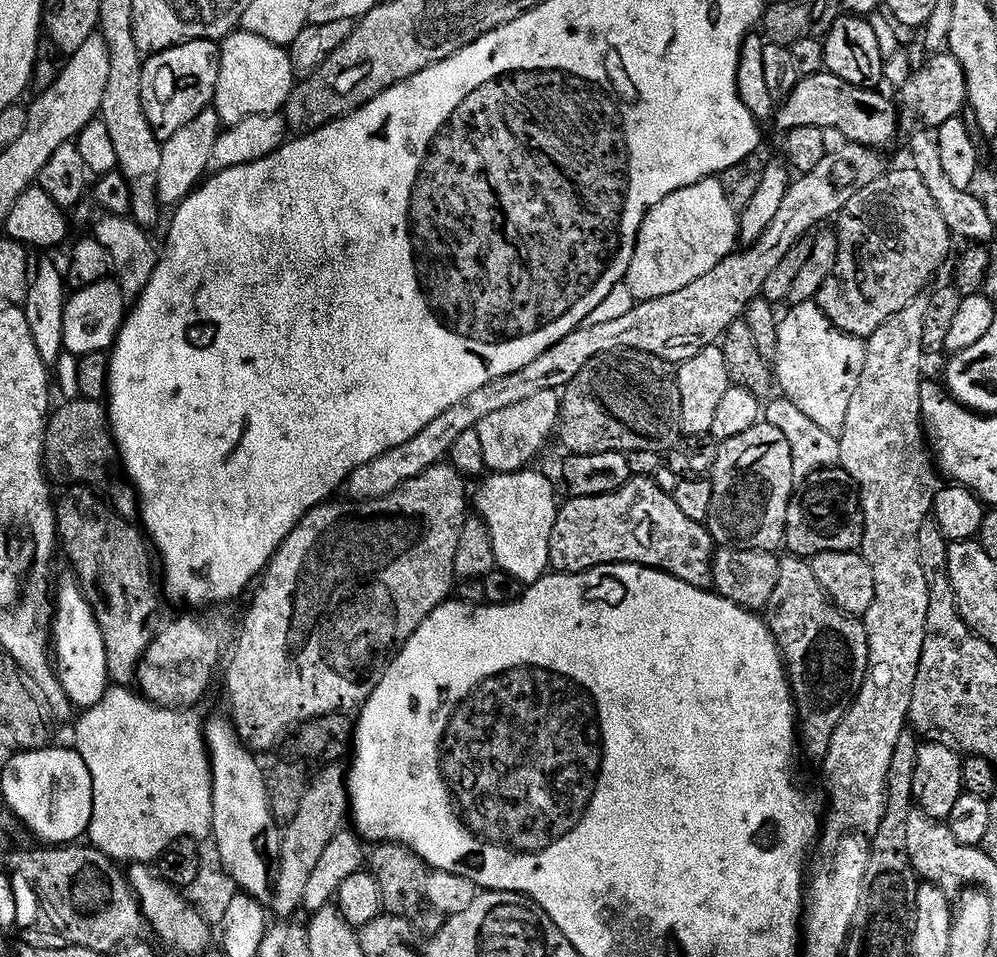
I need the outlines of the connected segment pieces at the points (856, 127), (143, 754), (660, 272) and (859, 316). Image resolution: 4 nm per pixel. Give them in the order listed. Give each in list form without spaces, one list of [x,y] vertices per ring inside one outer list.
[[[821,74],[819,76],[805,76],[801,78],[798,82],[798,86],[792,93],[790,94],[790,98],[788,100],[783,101],[779,105],[778,108],[778,121],[780,120],[780,124],[782,126],[781,129],[787,130],[790,128],[797,128],[798,126],[818,126],[819,128],[837,128],[838,130],[842,130],[842,134],[846,134],[846,138],[849,142],[853,144],[864,144],[868,148],[874,148],[877,150],[884,150],[884,147],[887,146],[888,143],[891,142],[892,139],[896,136],[896,112],[898,116],[898,108],[895,103],[892,104],[887,100],[886,97],[883,96],[883,91],[873,90],[871,88],[859,88],[858,86],[854,86],[850,82],[846,82],[842,78],[838,78],[837,76],[833,76],[831,74]]]
[[[112,686],[102,698],[102,702],[87,709],[84,716],[76,724],[76,741],[74,747],[76,753],[86,762],[86,770],[90,770],[90,778],[94,778],[94,814],[90,818],[90,826],[86,833],[91,847],[96,848],[102,854],[117,862],[131,862],[132,864],[151,865],[159,861],[161,854],[178,838],[188,836],[197,842],[207,841],[212,834],[212,815],[214,814],[214,798],[212,797],[212,761],[208,758],[208,745],[204,738],[205,721],[196,717],[195,711],[179,712],[169,708],[159,708],[156,704],[149,703],[143,696],[137,694],[128,686]]]
[[[719,179],[699,180],[694,186],[672,192],[658,206],[648,209],[636,235],[634,258],[626,277],[630,294],[636,302],[653,300],[698,282],[702,274],[710,274],[737,251],[739,239],[738,210],[726,198]]]
[[[911,166],[896,168],[893,172],[892,169],[885,171],[883,176],[870,182],[870,186],[858,190],[858,194],[854,194],[854,198],[846,202],[838,223],[838,262],[834,266],[834,274],[826,278],[822,290],[817,294],[815,303],[819,304],[826,318],[830,318],[830,322],[838,330],[851,336],[867,338],[894,314],[906,310],[910,302],[925,295],[926,289],[933,283],[932,275],[947,262],[954,237],[946,226],[946,218],[942,218],[938,202],[934,202],[926,182],[922,182],[922,174],[918,174]]]

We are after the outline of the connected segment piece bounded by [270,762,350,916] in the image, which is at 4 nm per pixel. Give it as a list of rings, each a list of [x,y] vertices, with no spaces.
[[[340,762],[324,764],[321,769],[317,776],[309,779],[302,806],[298,806],[298,814],[294,814],[294,822],[290,822],[282,832],[280,862],[274,878],[274,895],[270,900],[273,910],[280,916],[292,916],[303,909],[306,885],[314,875],[322,853],[326,851],[326,846],[330,846],[330,838],[338,835],[346,824],[350,801],[345,765]]]

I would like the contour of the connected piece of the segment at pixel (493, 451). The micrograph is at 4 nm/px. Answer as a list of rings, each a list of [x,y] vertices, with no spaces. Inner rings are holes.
[[[542,390],[542,394],[533,394],[507,410],[497,410],[490,414],[490,418],[482,418],[476,429],[482,442],[487,471],[492,474],[525,471],[531,465],[528,463],[547,446],[548,435],[557,431],[561,399],[557,390]]]

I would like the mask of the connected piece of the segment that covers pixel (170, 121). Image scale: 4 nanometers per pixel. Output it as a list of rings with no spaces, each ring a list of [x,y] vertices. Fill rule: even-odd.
[[[191,40],[161,52],[153,52],[142,70],[142,106],[161,142],[174,138],[182,126],[213,107],[220,77],[221,45],[214,40]]]

